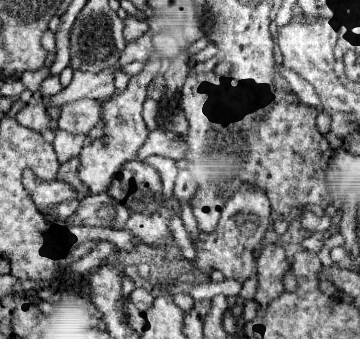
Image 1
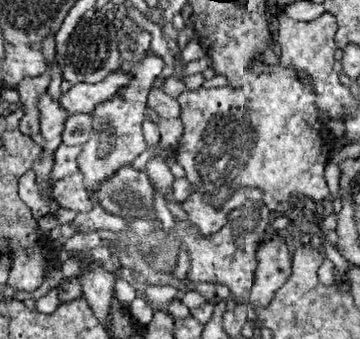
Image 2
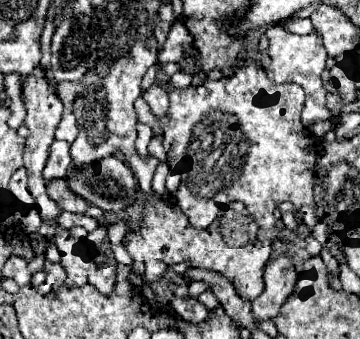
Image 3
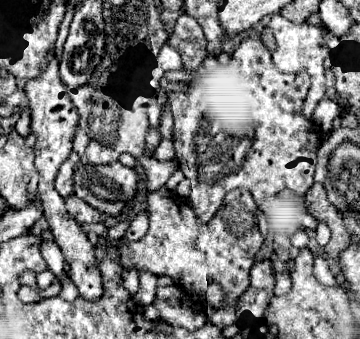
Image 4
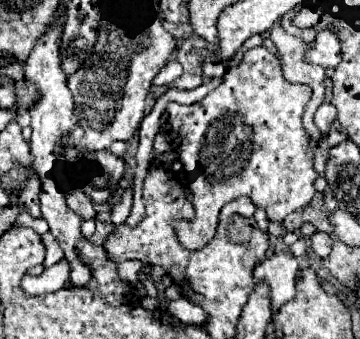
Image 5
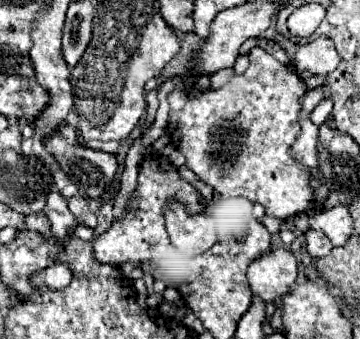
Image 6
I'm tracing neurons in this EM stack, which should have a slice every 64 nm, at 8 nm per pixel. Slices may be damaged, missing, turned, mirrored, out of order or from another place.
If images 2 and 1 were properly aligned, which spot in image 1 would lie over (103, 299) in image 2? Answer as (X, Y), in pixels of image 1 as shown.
(104, 290)

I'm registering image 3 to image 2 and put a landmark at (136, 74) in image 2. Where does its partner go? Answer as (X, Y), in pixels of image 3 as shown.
(128, 68)

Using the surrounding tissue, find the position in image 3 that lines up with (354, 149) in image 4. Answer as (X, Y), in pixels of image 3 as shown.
(348, 162)

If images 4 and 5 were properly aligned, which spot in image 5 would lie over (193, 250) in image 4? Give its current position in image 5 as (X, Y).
(190, 240)

